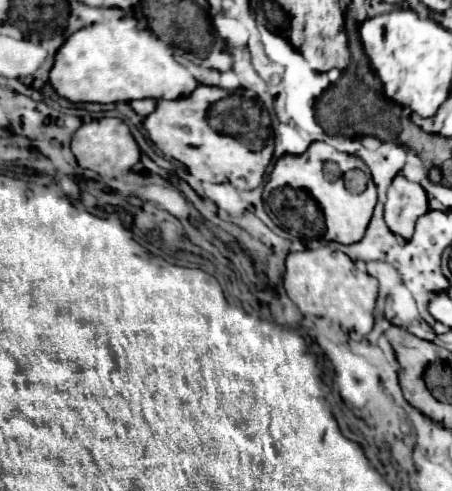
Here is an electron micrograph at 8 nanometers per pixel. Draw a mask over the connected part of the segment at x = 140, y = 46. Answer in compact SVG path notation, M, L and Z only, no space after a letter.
M114 21L92 23L66 39L56 51L50 69L50 85L72 103L118 103L134 99L178 99L188 97L198 81L176 63L172 47L150 31L126 27Z

